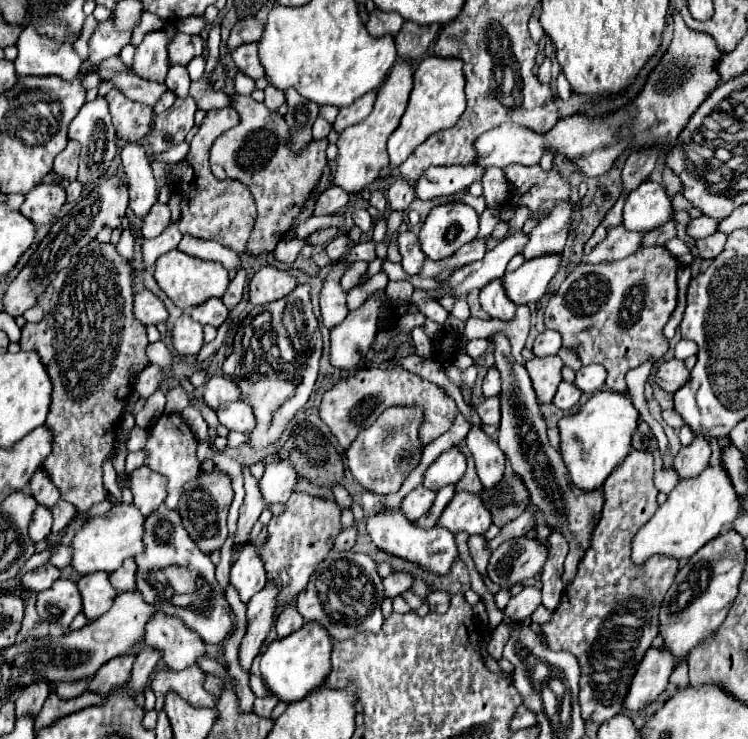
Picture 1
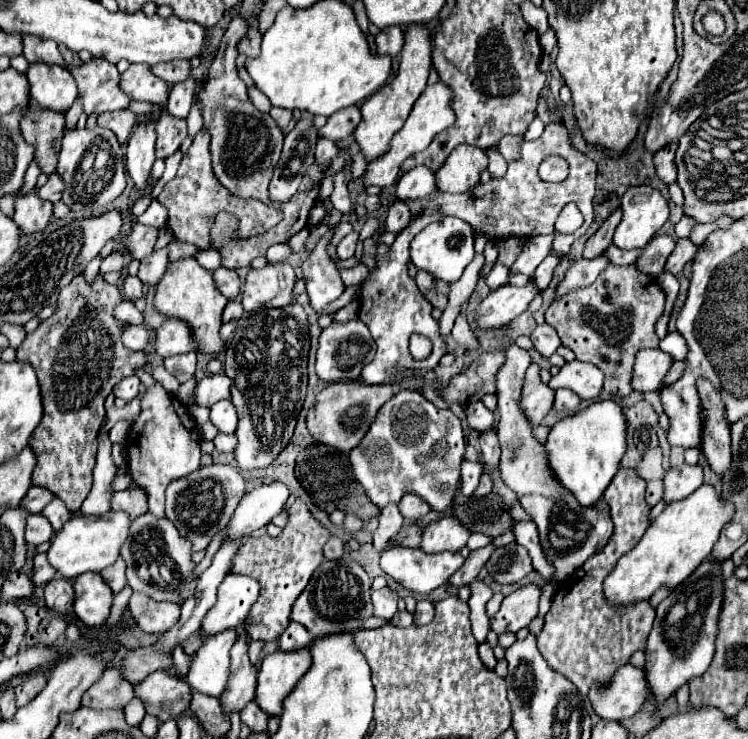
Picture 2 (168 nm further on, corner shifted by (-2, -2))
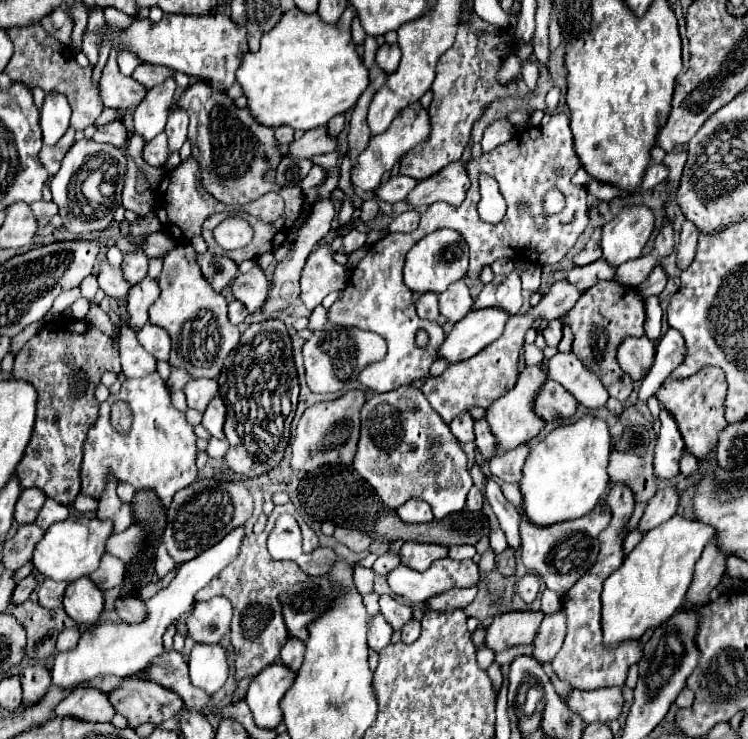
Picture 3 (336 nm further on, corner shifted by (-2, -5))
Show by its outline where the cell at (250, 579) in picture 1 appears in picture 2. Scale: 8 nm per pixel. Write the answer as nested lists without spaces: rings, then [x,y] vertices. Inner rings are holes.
[[[228,574],[218,586],[218,600],[202,620],[202,632],[212,636],[244,624],[252,604],[258,600],[258,582],[242,574]]]

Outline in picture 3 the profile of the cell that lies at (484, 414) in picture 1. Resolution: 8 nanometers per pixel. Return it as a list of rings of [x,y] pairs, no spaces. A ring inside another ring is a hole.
[[[466,411],[462,413],[460,417],[456,417],[452,423],[450,423],[450,429],[454,433],[454,437],[458,437],[460,443],[468,443],[468,441],[474,441],[474,419],[472,415]]]

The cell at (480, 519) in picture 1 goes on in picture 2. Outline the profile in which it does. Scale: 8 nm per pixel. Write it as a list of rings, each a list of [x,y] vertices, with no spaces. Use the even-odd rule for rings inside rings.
[[[440,518],[430,522],[422,532],[420,548],[428,554],[436,552],[460,552],[470,538],[470,530],[462,526],[456,518]]]

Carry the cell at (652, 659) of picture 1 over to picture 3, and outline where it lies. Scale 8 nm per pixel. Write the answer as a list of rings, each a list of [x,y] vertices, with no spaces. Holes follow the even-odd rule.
[[[600,687],[592,691],[578,691],[572,689],[572,693],[566,697],[566,703],[570,709],[576,709],[576,713],[584,719],[584,723],[594,721],[614,721],[622,713],[624,695],[622,687]]]

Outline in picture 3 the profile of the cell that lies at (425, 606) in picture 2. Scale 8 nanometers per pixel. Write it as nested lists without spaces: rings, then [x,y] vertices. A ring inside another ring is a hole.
[[[412,619],[402,627],[402,641],[404,643],[412,643],[418,635],[420,635],[420,621],[418,619]]]

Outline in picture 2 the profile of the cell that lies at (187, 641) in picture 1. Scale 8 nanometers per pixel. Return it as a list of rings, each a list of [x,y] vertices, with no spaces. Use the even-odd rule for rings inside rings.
[[[134,592],[130,596],[128,608],[136,620],[136,624],[148,632],[166,632],[180,618],[180,606],[174,602],[154,602],[148,594]]]

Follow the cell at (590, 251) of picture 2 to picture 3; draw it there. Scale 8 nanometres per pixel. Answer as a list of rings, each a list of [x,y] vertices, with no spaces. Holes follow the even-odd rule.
[[[596,227],[590,241],[586,243],[586,247],[574,257],[574,265],[588,265],[588,263],[594,263],[602,257],[602,247],[600,247],[600,233],[602,233],[602,227]]]

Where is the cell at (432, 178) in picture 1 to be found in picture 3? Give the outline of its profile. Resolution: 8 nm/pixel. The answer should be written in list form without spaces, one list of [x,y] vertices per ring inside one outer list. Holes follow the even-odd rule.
[[[392,175],[384,185],[380,185],[378,189],[374,189],[374,193],[378,195],[378,199],[388,201],[388,203],[396,203],[396,201],[404,201],[408,197],[408,193],[416,187],[418,179],[414,177],[404,177],[404,175]]]

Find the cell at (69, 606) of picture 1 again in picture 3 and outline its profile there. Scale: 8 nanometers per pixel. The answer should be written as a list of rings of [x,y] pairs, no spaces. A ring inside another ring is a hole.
[[[44,579],[40,589],[38,589],[38,603],[46,609],[58,609],[62,607],[64,591],[68,583],[66,581],[54,581],[54,579]]]

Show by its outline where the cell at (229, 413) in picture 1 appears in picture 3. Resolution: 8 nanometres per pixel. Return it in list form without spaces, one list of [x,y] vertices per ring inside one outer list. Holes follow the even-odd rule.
[[[214,397],[214,401],[210,401],[208,409],[204,411],[204,419],[202,425],[210,431],[212,437],[216,439],[224,439],[224,421],[226,421],[226,405],[220,397]]]

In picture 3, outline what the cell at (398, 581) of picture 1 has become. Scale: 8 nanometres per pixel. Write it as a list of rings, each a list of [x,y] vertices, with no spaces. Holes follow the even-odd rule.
[[[376,613],[376,615],[368,617],[368,645],[374,651],[380,651],[382,647],[386,647],[392,639],[392,633],[394,633],[394,629],[384,619],[382,613]]]

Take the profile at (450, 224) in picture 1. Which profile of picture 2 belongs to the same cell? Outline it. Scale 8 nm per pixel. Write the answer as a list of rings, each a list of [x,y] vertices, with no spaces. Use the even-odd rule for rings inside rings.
[[[446,216],[438,222],[428,224],[422,232],[418,232],[412,240],[410,246],[410,262],[418,268],[424,270],[428,274],[432,274],[436,280],[444,280],[444,282],[456,282],[464,268],[472,262],[474,258],[474,234],[472,228],[454,216]]]

